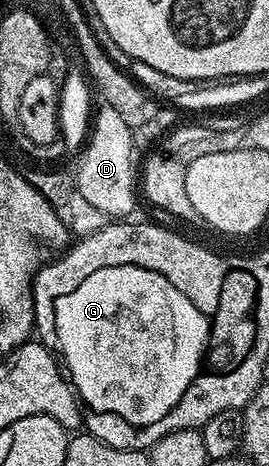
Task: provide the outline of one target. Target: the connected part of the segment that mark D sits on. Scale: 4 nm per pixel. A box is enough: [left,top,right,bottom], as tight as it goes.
[75,109,139,217]

